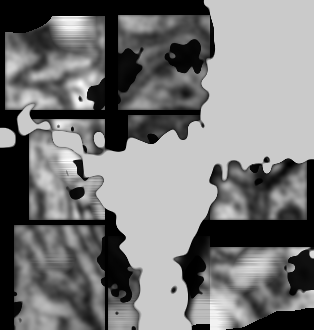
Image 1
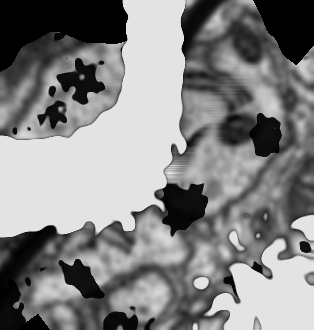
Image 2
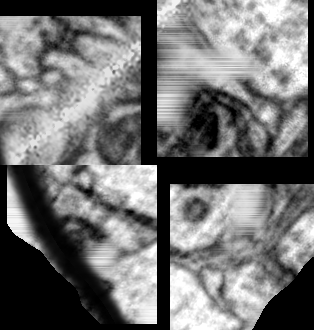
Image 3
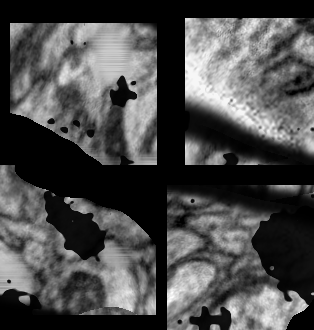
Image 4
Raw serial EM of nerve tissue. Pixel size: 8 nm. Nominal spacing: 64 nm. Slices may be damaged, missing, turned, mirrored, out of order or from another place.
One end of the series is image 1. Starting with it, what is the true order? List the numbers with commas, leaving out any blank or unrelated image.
1, 3, 4, 2

